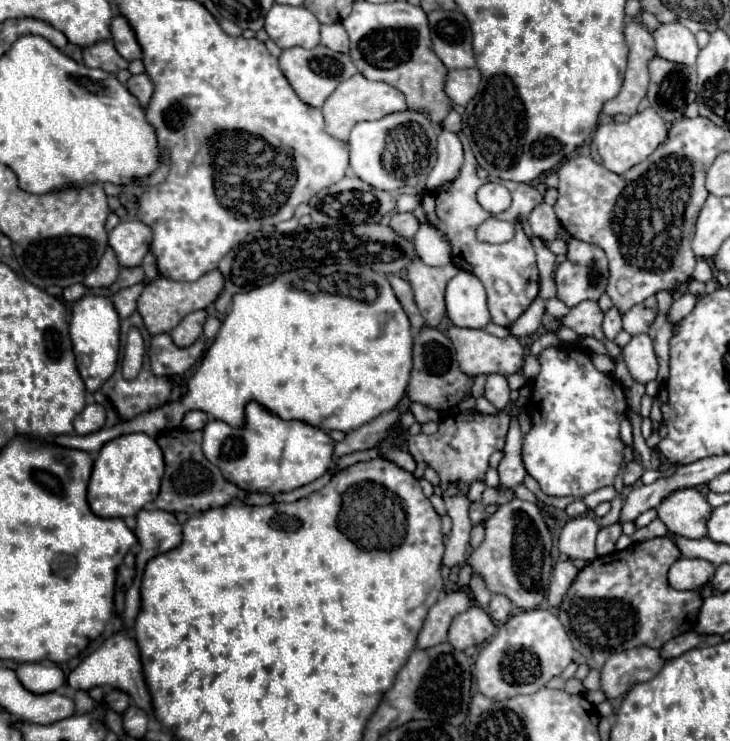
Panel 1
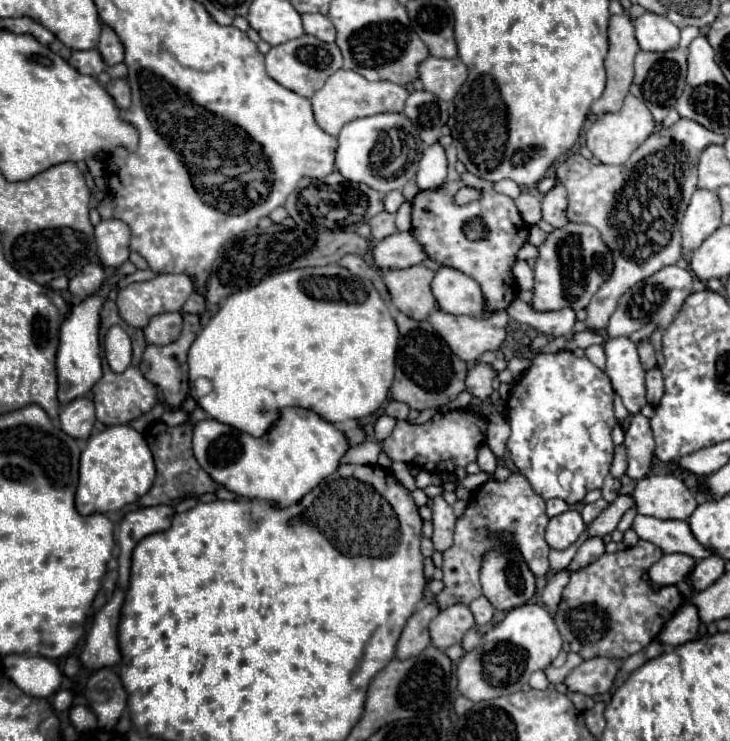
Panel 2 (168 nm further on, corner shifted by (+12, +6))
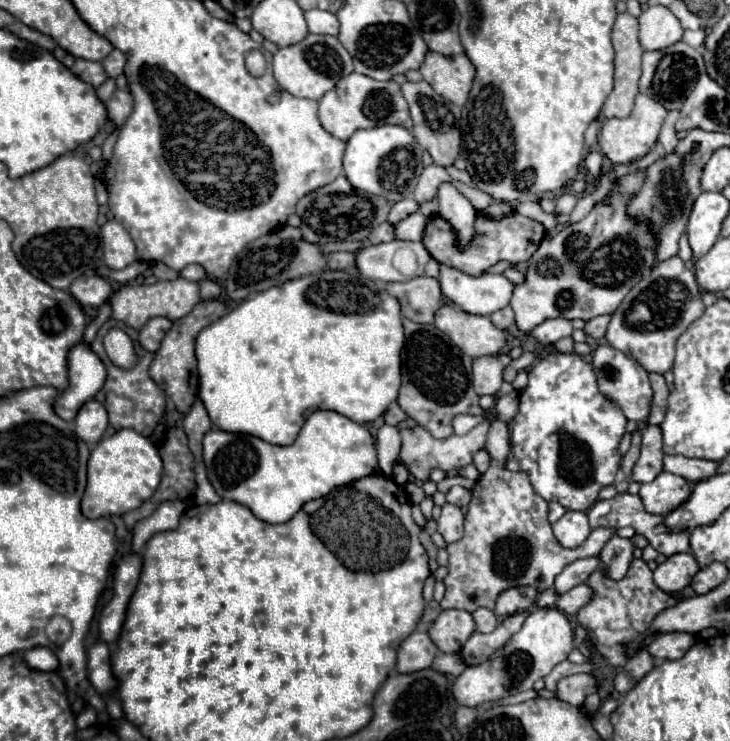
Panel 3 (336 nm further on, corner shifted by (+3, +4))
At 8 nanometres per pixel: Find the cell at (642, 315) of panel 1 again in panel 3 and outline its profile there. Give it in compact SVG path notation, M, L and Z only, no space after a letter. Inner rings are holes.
M675 256L673 260L665 260L655 266L651 276L625 296L625 300L613 312L605 338L609 346L633 356L647 372L665 374L673 366L677 338L703 314L703 310L701 288L693 272L681 262L679 256Z

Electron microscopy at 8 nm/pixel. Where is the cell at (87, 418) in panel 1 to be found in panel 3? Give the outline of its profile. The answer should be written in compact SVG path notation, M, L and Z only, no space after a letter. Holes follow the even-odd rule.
M89 400L75 416L75 434L87 444L99 442L107 428L107 412L97 400Z

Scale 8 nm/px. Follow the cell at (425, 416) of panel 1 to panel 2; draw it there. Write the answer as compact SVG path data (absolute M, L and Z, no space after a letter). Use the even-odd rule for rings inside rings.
M390 402L390 404L384 408L384 412L386 412L388 416L396 418L396 420L404 420L404 418L408 416L410 408L408 408L404 402Z

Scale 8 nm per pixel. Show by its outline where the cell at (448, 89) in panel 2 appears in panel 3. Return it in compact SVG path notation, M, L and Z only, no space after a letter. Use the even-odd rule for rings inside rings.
M431 50L427 52L419 72L423 74L423 80L429 82L437 94L445 96L445 100L457 106L465 104L469 88L475 78L475 68L465 54L445 58L439 52Z

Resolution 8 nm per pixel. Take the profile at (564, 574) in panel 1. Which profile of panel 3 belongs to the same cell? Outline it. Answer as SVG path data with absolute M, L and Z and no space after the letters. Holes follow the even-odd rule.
M579 584L575 588L571 588L569 592L561 594L559 600L557 600L557 608L565 614L577 614L587 602L589 602L589 596L593 592L589 592L589 586L587 584Z

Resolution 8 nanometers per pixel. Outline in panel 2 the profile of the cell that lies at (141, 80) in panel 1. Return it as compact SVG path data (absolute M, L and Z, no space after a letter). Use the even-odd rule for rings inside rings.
M118 78L118 80L112 80L108 86L106 86L106 92L114 98L118 110L128 110L130 106L130 86L124 78Z

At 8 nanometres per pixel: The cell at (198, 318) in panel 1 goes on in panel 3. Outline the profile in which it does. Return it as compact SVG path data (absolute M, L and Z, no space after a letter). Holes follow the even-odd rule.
M153 318L139 330L139 342L145 350L155 352L163 340L163 336L171 330L173 322L169 318Z

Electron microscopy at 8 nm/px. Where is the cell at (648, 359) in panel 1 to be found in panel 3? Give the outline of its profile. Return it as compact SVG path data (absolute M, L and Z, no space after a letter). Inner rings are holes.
M611 346L595 348L591 364L593 364L597 380L601 384L601 392L605 392L605 396L609 396L613 402L619 404L625 418L635 420L635 422L645 422L647 416L651 414L651 406L653 406L653 390L651 390L649 378L647 378L647 370L635 358L623 354L621 350L615 350Z

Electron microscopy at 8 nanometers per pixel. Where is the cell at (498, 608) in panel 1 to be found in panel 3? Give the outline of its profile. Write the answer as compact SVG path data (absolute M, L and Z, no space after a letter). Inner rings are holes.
M477 608L473 612L473 618L477 624L477 632L493 632L493 628L497 626L497 616L489 608Z

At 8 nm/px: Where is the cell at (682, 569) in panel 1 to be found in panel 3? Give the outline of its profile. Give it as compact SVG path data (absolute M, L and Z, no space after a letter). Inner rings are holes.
M689 552L673 554L663 564L657 566L657 570L653 572L653 580L663 592L671 594L671 592L679 592L685 586L689 586L691 578L697 572L699 572L699 564L693 554L689 554Z

